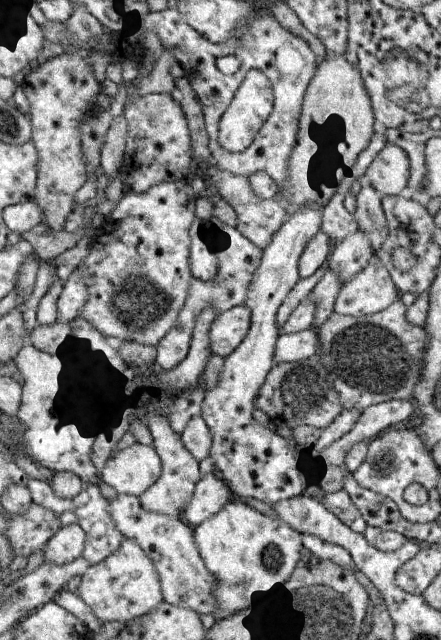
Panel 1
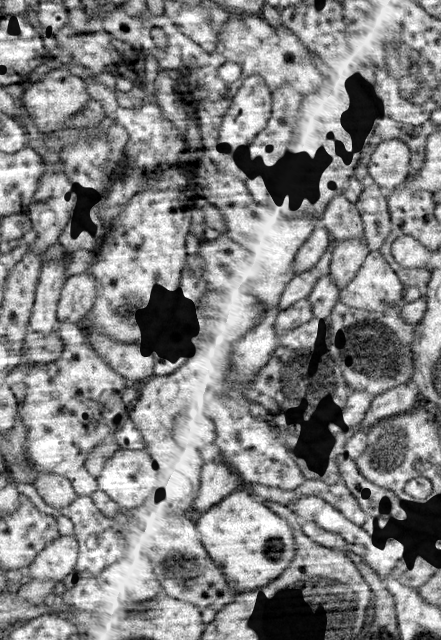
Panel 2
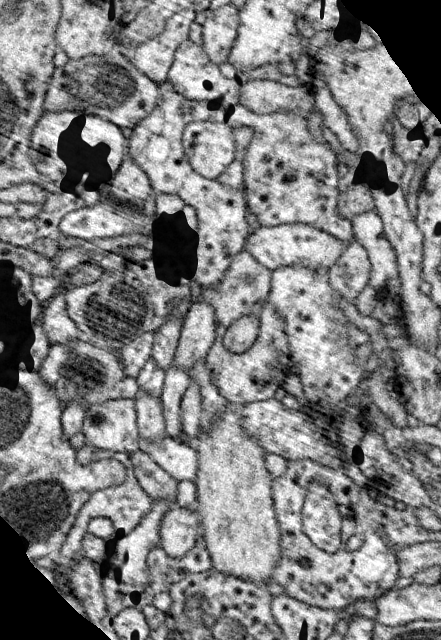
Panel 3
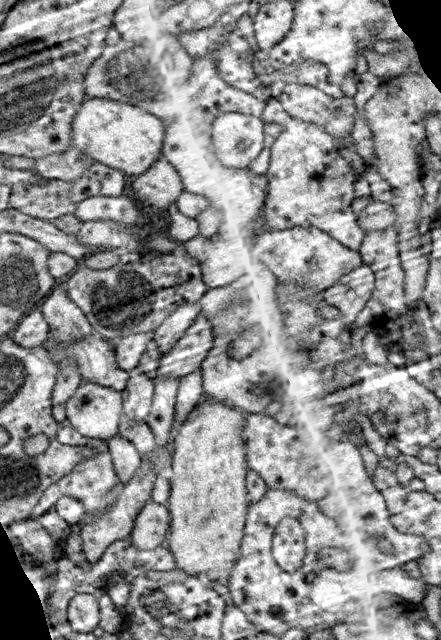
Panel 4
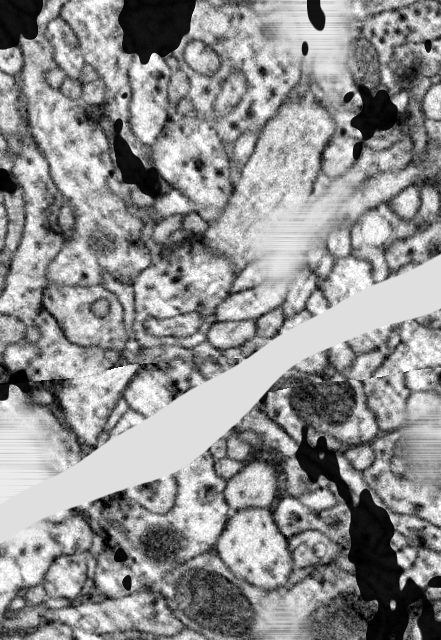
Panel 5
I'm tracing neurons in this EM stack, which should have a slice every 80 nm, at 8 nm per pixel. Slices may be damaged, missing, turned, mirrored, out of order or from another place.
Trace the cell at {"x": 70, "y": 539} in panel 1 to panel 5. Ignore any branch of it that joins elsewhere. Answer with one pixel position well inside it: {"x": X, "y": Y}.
{"x": 66, "y": 578}

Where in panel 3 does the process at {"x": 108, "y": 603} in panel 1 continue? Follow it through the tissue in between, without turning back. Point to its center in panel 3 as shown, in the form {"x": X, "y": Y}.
{"x": 152, "y": 58}

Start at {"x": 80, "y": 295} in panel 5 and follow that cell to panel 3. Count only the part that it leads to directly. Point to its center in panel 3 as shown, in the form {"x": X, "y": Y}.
{"x": 276, "y": 246}

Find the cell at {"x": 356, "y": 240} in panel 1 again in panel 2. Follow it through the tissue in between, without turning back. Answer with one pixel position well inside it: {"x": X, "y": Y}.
{"x": 348, "y": 257}

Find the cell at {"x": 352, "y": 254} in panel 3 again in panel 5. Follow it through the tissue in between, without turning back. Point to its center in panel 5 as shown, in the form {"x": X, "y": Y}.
{"x": 108, "y": 241}

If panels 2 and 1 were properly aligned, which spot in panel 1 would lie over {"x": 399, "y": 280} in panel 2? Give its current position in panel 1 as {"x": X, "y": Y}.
{"x": 395, "y": 288}

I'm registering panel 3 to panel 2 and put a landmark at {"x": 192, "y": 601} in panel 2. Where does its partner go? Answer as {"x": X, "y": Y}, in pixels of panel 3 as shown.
{"x": 79, "y": 66}

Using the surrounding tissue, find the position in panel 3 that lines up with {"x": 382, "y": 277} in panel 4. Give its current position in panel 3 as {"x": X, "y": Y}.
{"x": 376, "y": 256}

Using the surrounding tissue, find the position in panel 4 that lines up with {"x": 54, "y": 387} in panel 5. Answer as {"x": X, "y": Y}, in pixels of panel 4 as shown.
{"x": 342, "y": 161}

